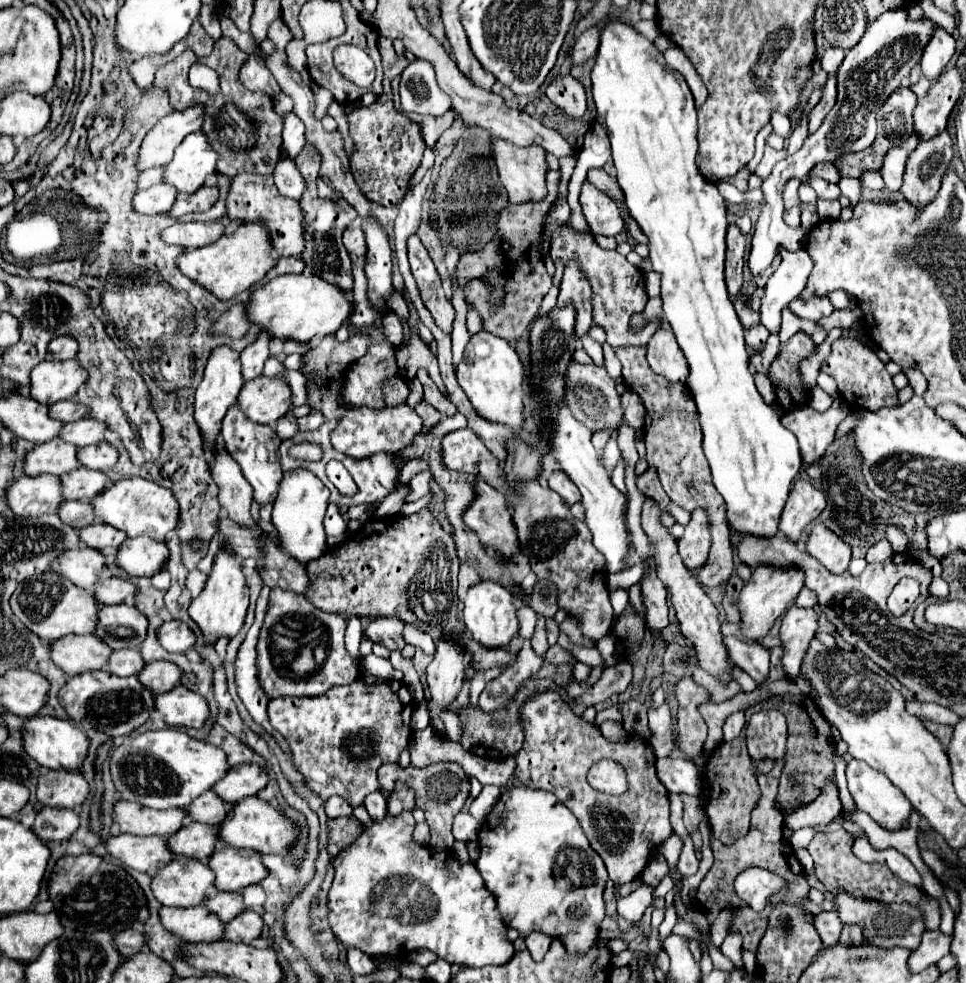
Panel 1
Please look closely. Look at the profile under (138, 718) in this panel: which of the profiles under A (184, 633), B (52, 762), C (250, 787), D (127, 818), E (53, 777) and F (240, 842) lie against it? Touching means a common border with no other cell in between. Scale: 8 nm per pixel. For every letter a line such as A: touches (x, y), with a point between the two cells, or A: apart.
A: apart
B: touches (77, 725)
C: apart
D: apart
E: apart
F: apart

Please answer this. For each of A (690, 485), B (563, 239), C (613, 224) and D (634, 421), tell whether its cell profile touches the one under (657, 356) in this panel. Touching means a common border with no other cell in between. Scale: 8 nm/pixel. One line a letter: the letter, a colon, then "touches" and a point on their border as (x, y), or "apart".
A: touches (657, 373)
B: touches (654, 332)
C: apart
D: apart

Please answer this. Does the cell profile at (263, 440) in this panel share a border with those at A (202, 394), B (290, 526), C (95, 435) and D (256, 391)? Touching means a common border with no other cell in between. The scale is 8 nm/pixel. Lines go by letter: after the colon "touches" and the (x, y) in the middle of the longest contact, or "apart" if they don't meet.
A: touches (223, 419)
B: touches (277, 487)
C: apart
D: touches (250, 420)

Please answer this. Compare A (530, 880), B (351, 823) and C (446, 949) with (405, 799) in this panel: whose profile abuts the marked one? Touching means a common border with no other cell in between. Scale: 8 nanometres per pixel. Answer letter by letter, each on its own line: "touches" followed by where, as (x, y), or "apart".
A: apart
B: apart
C: touches (400, 814)

